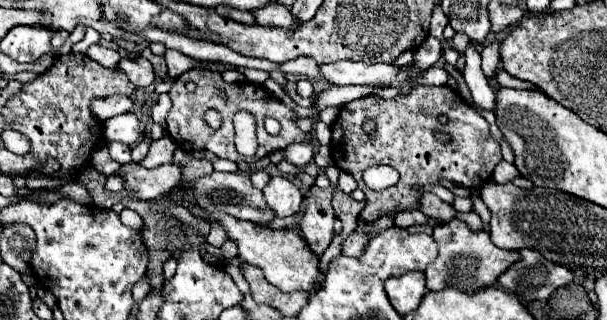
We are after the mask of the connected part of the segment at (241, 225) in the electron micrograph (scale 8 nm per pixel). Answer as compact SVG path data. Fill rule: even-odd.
M209 214L211 218L219 220L221 226L227 230L229 240L237 240L239 244L239 258L247 264L259 266L267 280L277 286L281 292L317 292L323 286L323 276L319 272L319 256L311 252L307 240L295 232L295 230L269 230L261 228L253 222L243 222L233 216L221 216L221 214Z

